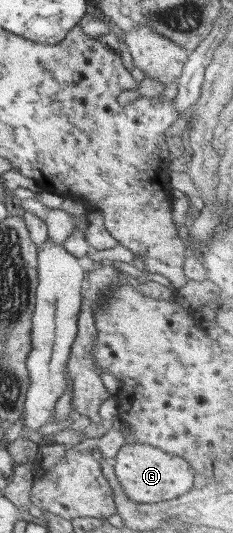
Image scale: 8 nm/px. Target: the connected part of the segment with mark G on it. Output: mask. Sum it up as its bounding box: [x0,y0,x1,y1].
[112,443,193,503]

